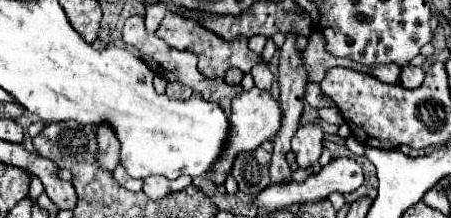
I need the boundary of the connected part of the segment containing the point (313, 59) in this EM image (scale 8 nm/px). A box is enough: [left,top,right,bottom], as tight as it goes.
[303,33,357,83]

